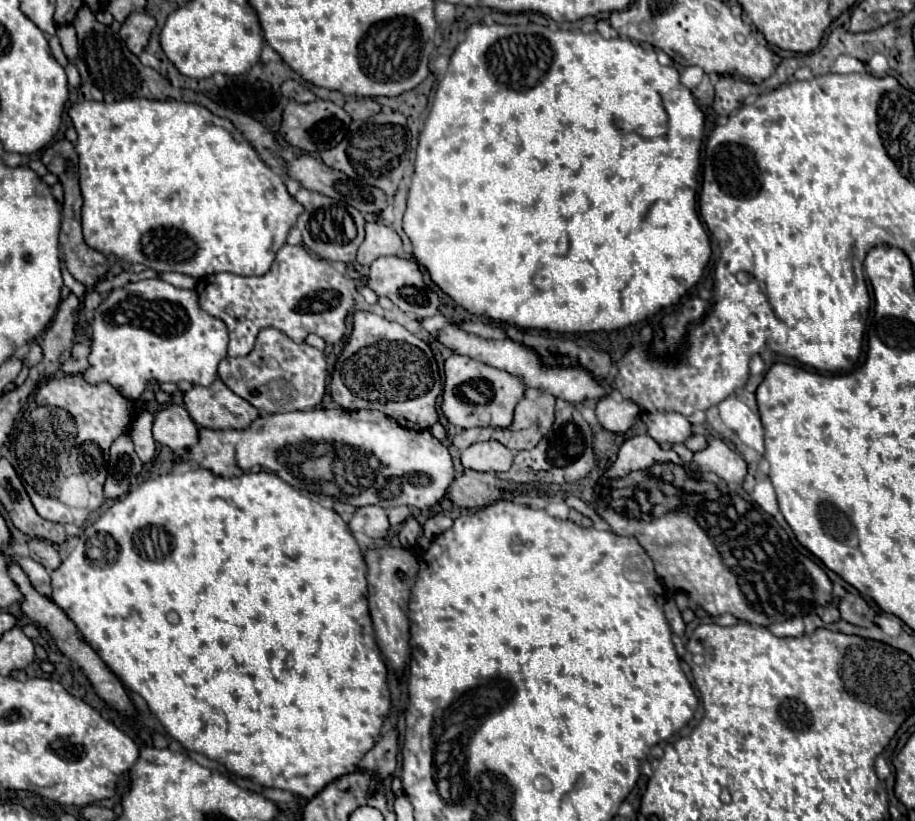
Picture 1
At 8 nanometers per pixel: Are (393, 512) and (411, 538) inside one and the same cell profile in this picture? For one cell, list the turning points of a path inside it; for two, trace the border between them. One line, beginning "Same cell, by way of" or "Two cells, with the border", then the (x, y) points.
Two cells, with the border (398, 528), (401, 526), (401, 524), (404, 524), (404, 521), (406, 521), (408, 517), (411, 517), (413, 514)

